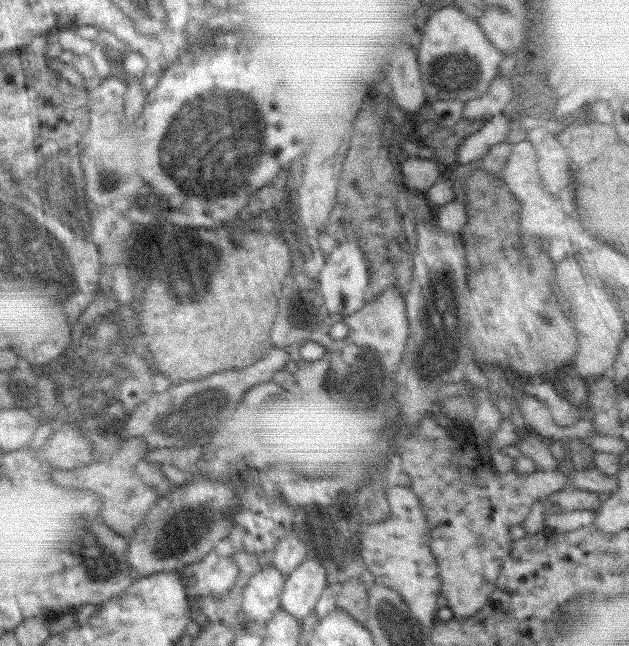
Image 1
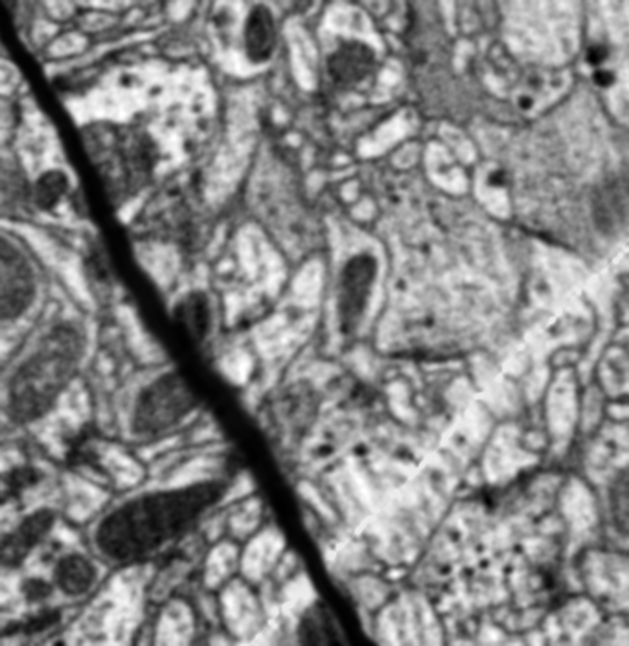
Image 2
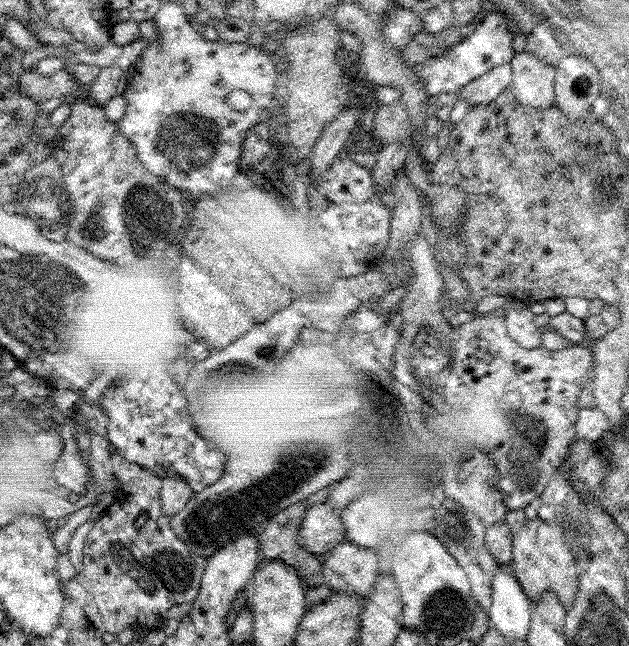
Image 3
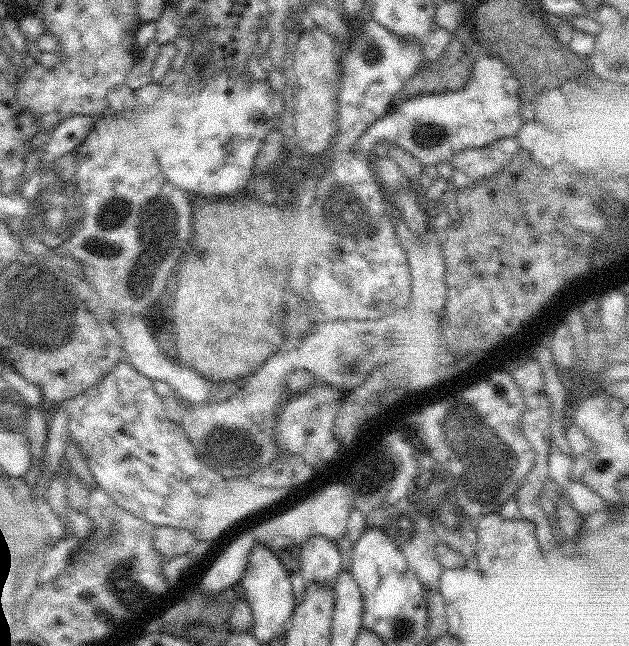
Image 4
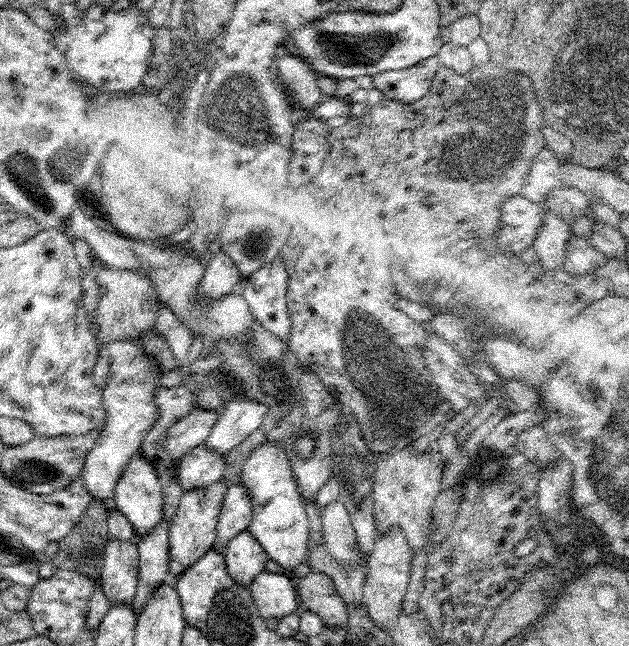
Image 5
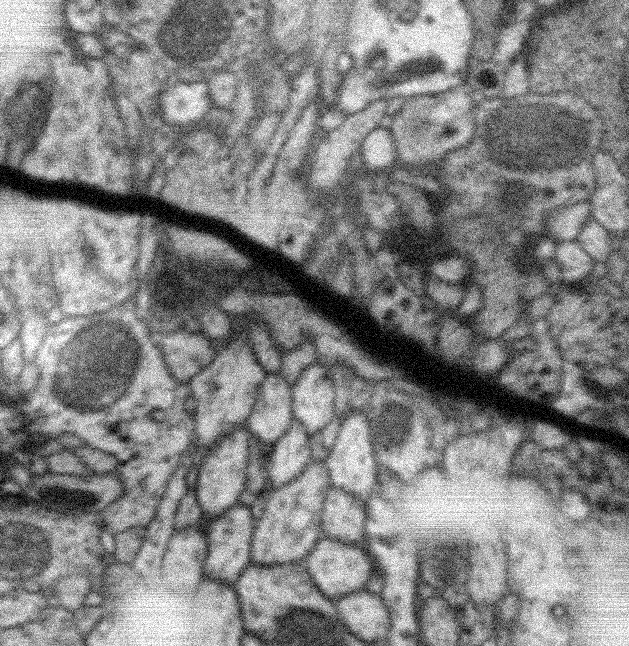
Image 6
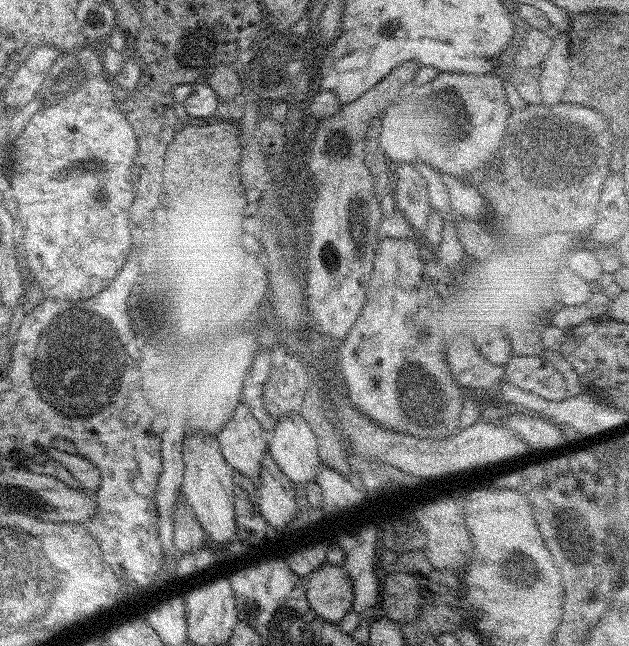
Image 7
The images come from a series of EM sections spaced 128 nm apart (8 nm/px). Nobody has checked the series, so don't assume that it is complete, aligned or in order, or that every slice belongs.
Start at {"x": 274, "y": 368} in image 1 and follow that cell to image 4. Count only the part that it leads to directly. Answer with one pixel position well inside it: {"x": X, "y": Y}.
{"x": 230, "y": 441}

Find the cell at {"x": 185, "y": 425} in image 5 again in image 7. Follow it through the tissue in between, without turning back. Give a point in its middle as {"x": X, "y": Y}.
{"x": 242, "y": 445}

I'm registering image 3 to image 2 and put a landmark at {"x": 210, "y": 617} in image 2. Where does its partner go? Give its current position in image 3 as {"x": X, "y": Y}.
{"x": 318, "y": 602}

